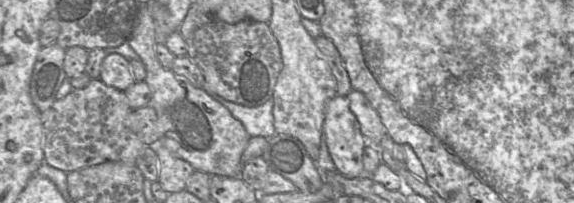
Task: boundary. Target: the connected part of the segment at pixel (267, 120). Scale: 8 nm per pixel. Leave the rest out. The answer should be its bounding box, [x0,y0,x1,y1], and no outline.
[208,93,276,139]

